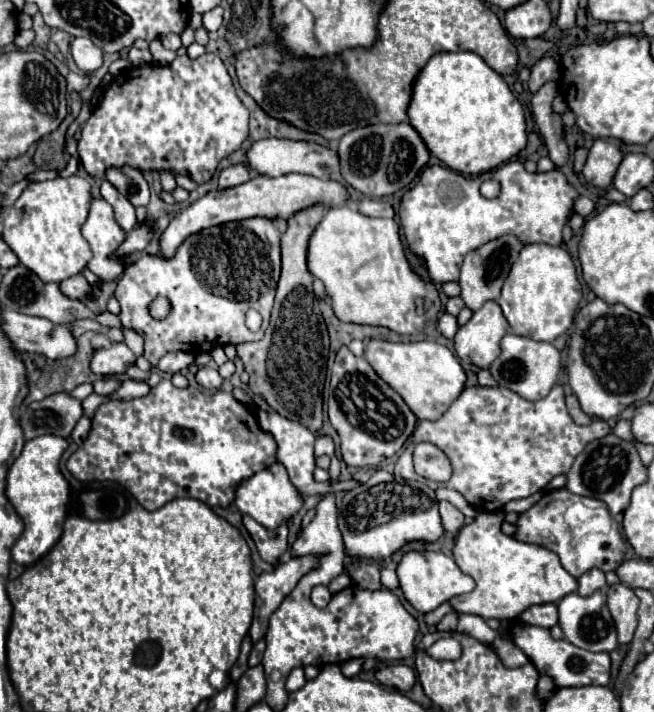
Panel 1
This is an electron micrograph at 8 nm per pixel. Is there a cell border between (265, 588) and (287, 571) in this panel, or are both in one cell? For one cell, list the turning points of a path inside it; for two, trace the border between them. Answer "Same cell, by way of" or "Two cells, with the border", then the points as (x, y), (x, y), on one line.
Same cell, by way of (271, 581)

